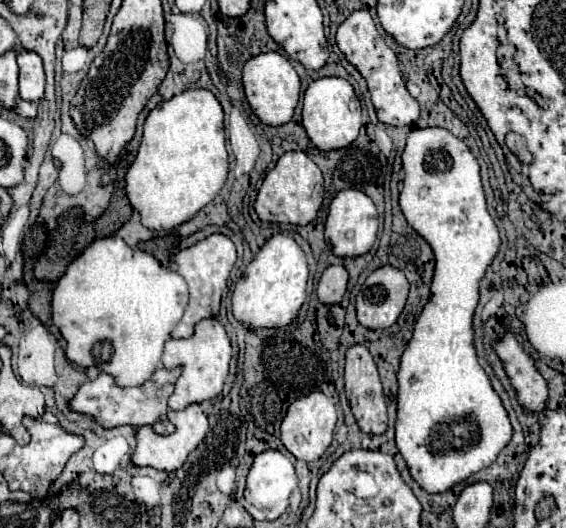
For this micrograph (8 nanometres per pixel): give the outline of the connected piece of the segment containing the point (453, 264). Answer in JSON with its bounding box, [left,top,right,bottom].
[395,127,511,493]

